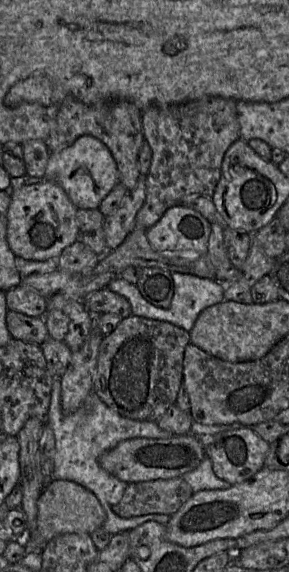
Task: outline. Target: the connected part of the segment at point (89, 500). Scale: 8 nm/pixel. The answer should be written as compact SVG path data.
M50 480L38 499L37 527L28 533L28 550L42 551L54 537L65 533L88 533L102 527L106 513L93 492L69 480Z

